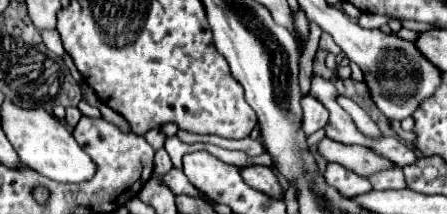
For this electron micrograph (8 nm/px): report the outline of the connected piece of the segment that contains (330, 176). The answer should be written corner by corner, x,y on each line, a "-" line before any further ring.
327,164
323,178
327,180
327,184
331,184
337,192
341,192
343,196
351,198
351,196
359,196
371,190
371,182
363,176
357,176
351,170
345,170
339,164

